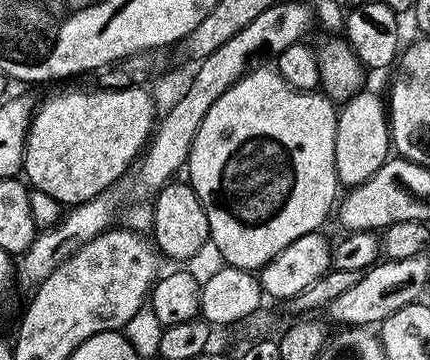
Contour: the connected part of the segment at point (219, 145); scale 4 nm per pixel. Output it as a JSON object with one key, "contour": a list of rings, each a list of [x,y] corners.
{"contour":[[[271,65],[260,66],[257,70],[255,68],[249,69],[244,77],[239,78],[225,94],[218,96],[218,100],[210,108],[210,112],[206,112],[206,116],[194,136],[194,144],[188,153],[186,178],[194,188],[198,200],[206,212],[206,220],[210,224],[208,237],[211,245],[213,247],[216,245],[217,252],[225,258],[223,261],[227,265],[236,269],[259,272],[264,269],[266,263],[274,260],[274,256],[278,256],[278,252],[282,252],[282,248],[294,244],[294,240],[298,240],[298,236],[317,233],[321,229],[320,225],[327,220],[328,213],[331,210],[333,213],[338,202],[338,193],[336,194],[338,179],[334,164],[337,113],[338,110],[333,99],[320,92],[305,92],[290,88],[290,84],[286,84],[286,80],[282,80],[280,73]]]}

